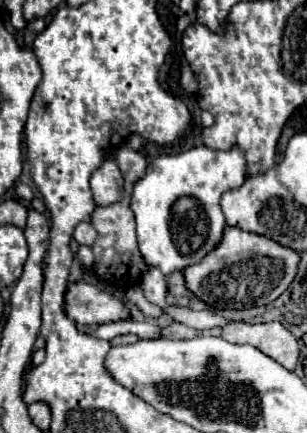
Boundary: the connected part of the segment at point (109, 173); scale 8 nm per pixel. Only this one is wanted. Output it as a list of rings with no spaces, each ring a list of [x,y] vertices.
[[[108,154],[104,158],[104,162],[100,164],[100,168],[92,174],[90,186],[92,186],[94,202],[98,206],[110,206],[122,198],[124,180],[122,180],[122,174],[120,174],[112,154]]]

